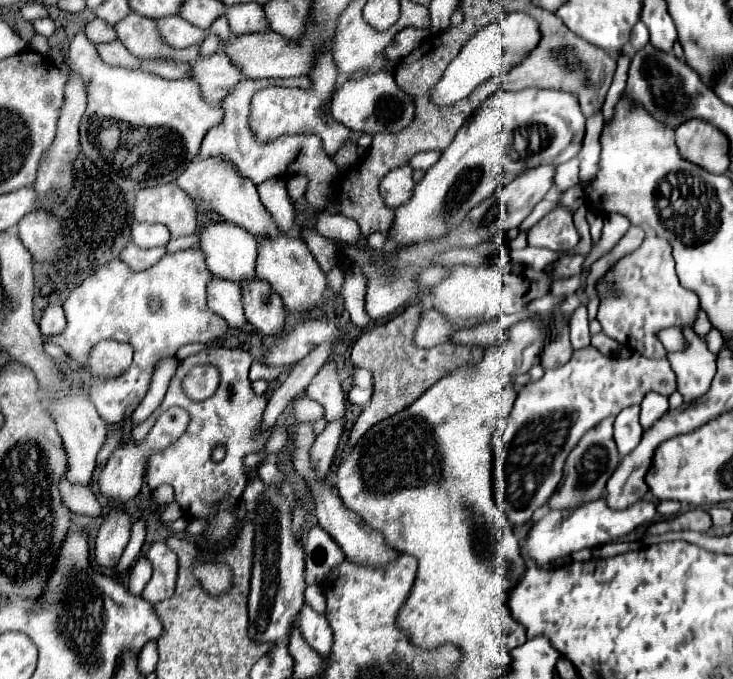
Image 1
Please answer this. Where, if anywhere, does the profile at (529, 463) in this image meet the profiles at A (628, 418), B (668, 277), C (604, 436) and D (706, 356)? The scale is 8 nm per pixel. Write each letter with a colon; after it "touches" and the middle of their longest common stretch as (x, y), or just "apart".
A: touches (626, 408)
B: touches (647, 357)
C: touches (570, 453)
D: touches (672, 371)

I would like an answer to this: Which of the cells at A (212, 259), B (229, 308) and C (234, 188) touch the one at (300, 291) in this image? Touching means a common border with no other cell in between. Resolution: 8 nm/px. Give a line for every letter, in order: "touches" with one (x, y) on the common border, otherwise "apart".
A: touches (256, 257)
B: apart
C: touches (266, 234)

